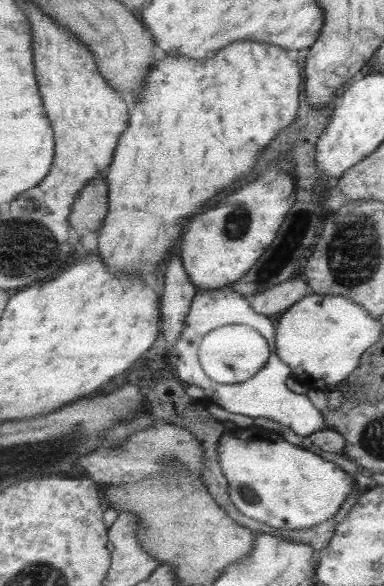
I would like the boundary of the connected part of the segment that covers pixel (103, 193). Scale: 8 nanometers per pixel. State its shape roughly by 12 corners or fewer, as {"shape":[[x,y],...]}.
{"shape":[[105,175],[78,196],[70,225],[80,236],[99,232],[110,207]]}

